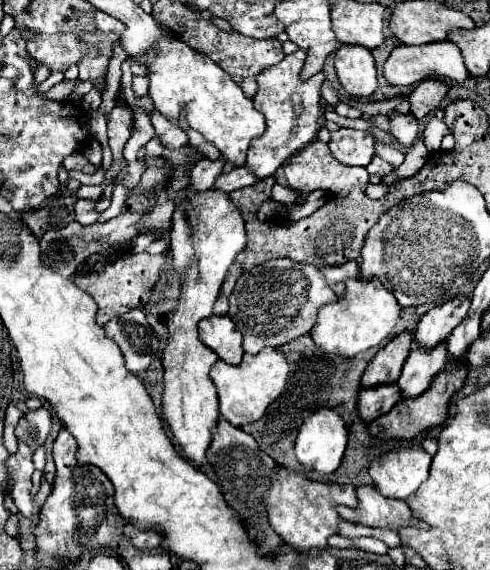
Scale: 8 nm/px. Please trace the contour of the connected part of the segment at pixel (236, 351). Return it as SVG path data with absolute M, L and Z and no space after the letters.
M213 315L199 321L199 339L211 347L219 359L231 365L239 365L243 359L241 333L227 315Z

